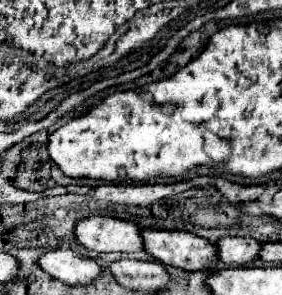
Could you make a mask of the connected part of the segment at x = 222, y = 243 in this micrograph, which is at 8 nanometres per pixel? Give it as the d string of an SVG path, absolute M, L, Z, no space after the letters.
M222 236L216 240L218 260L230 266L242 266L258 258L260 242L254 238L240 238L240 236Z

